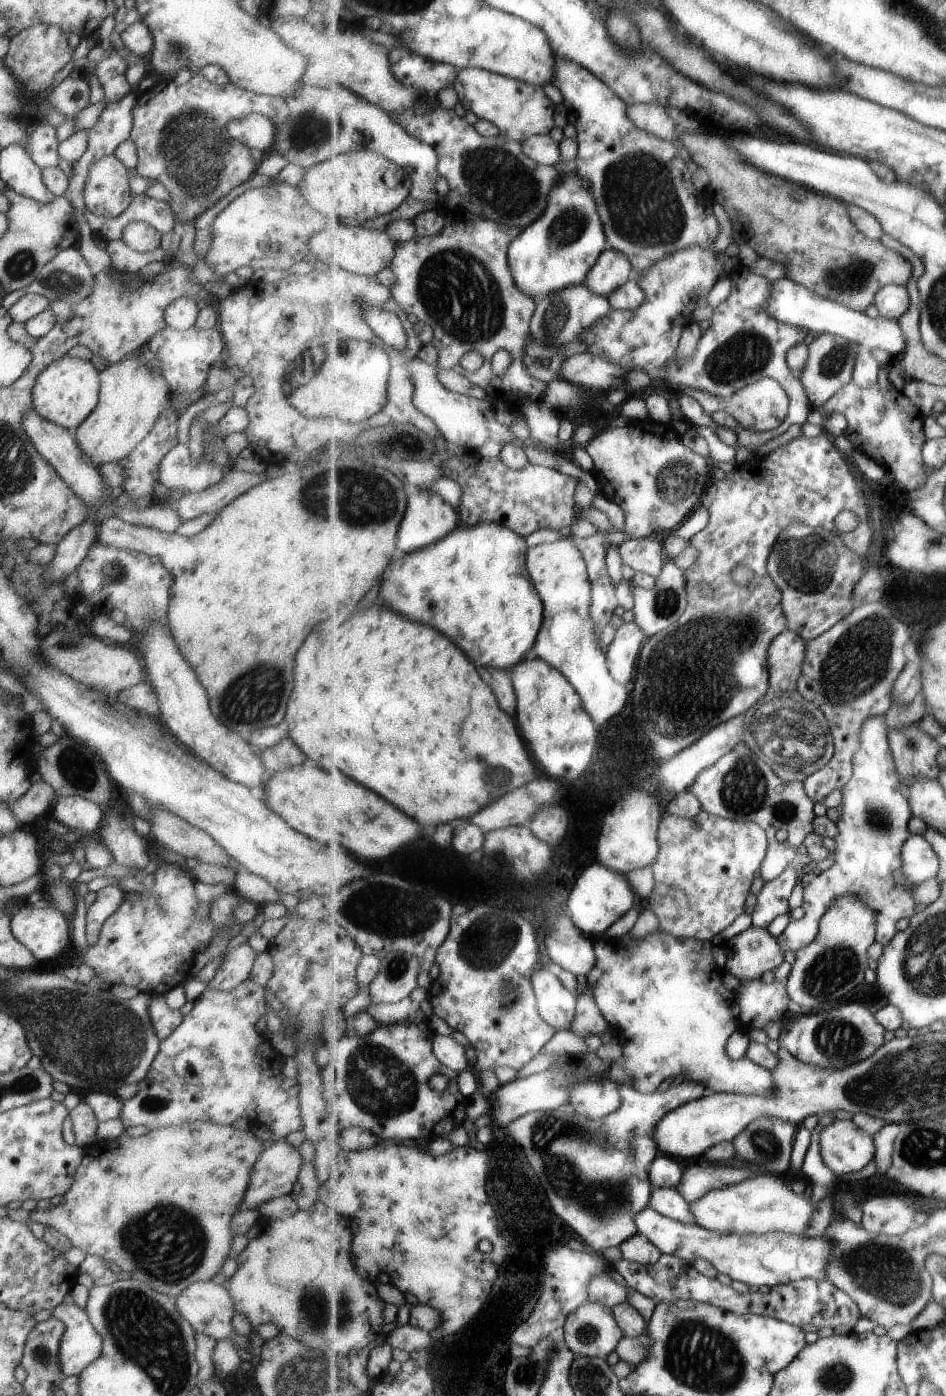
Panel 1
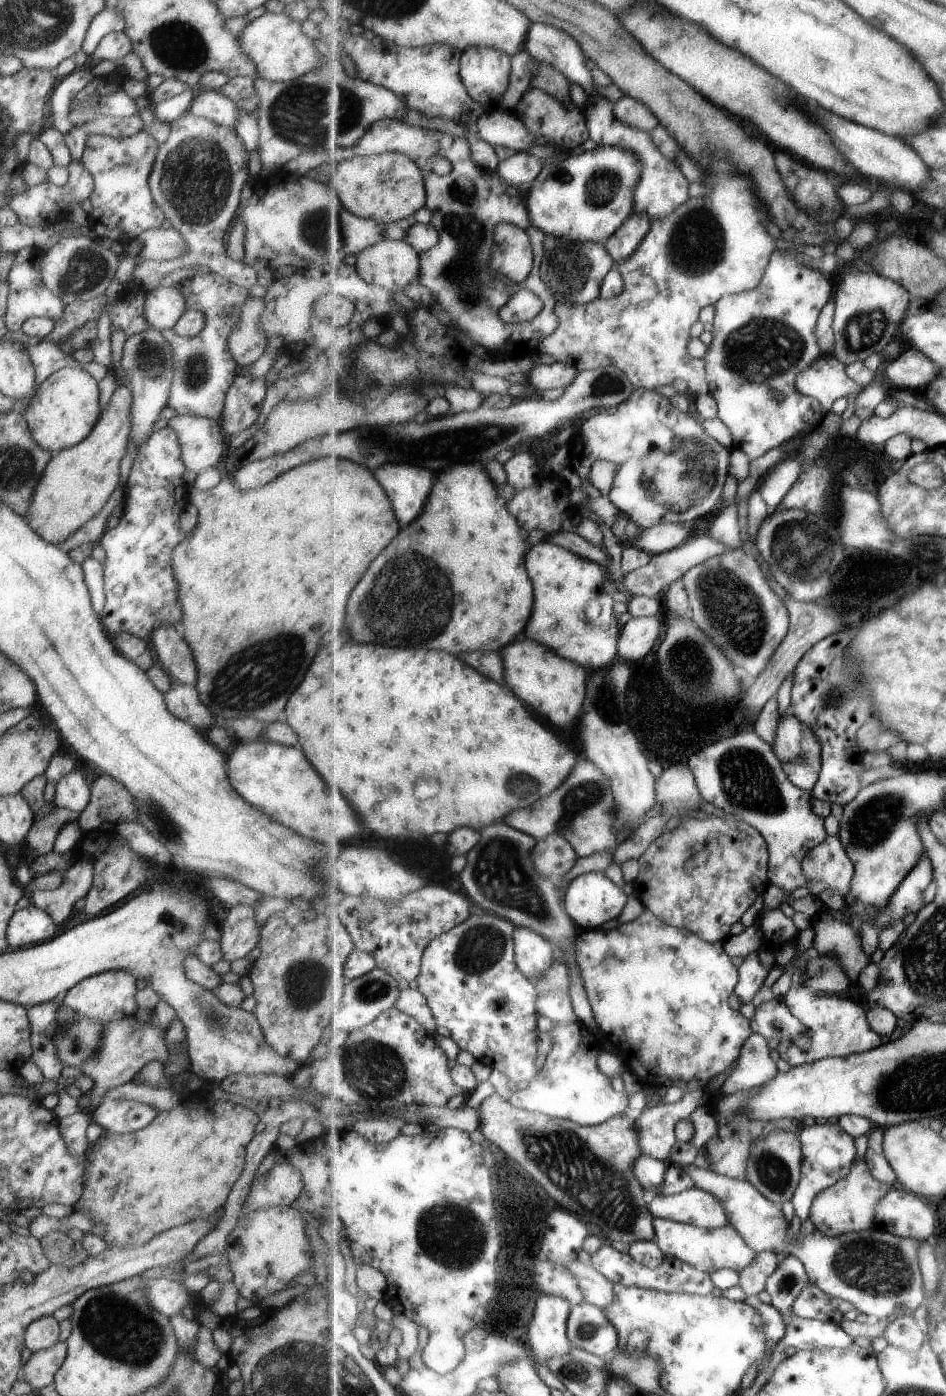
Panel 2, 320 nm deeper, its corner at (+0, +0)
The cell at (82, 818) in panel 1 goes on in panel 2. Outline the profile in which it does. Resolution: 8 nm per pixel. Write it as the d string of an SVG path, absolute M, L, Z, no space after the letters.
M78 764L55 784L54 804L56 807L81 813L88 806L91 790L85 782L85 777Z

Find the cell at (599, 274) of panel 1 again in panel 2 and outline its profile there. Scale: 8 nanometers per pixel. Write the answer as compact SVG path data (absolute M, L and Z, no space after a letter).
M633 213L615 234L606 242L608 251L613 256L616 265L624 262L644 242L644 238L651 230L653 220L648 214Z

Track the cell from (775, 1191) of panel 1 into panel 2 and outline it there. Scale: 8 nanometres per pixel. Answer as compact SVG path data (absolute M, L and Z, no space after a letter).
M691 1187L674 1195L657 1195L649 1201L655 1217L716 1229L730 1223L728 1212L713 1193Z

